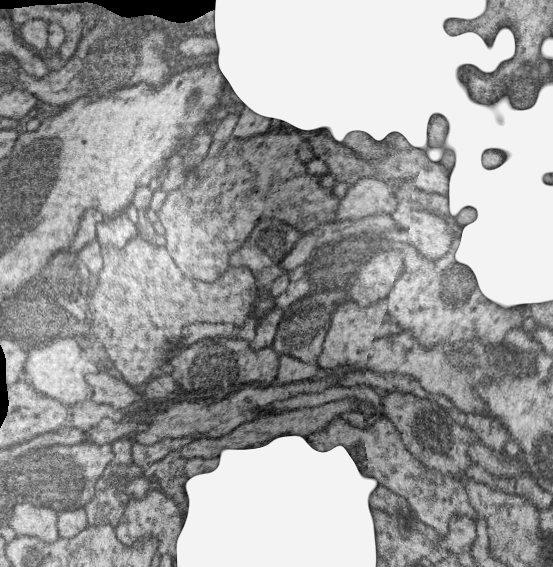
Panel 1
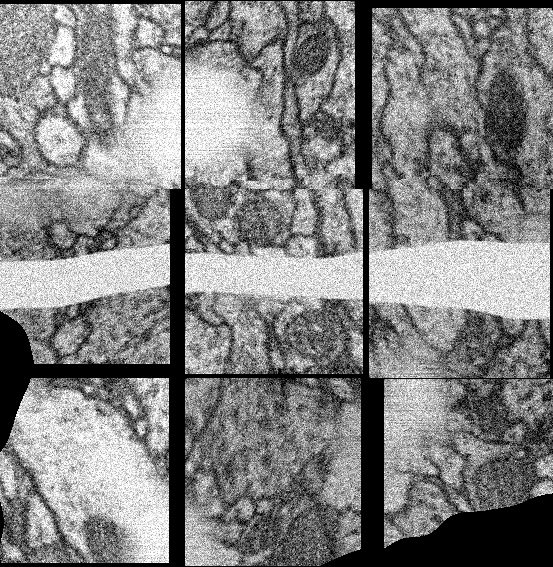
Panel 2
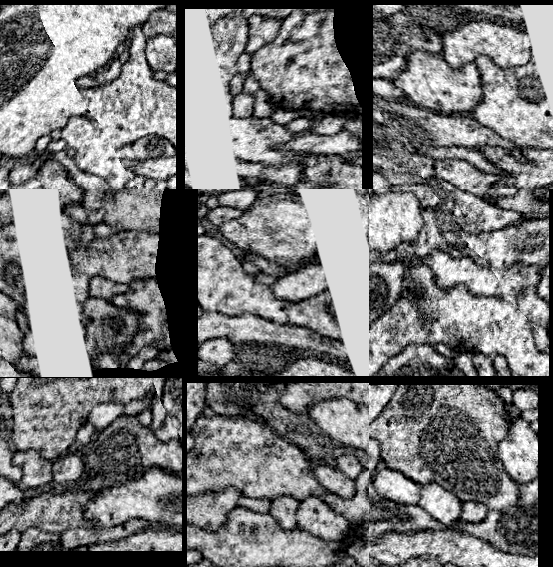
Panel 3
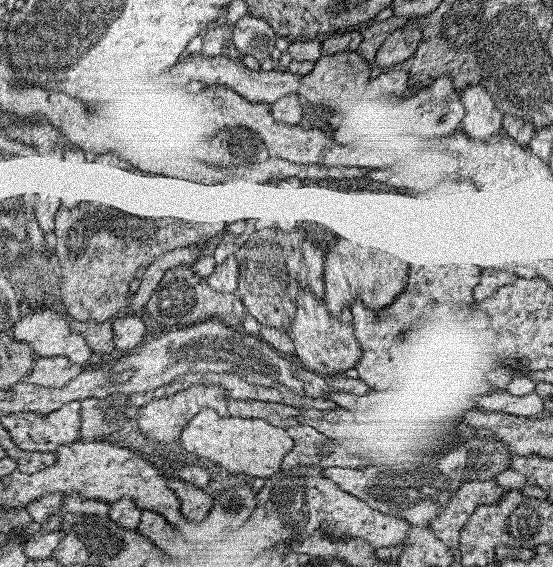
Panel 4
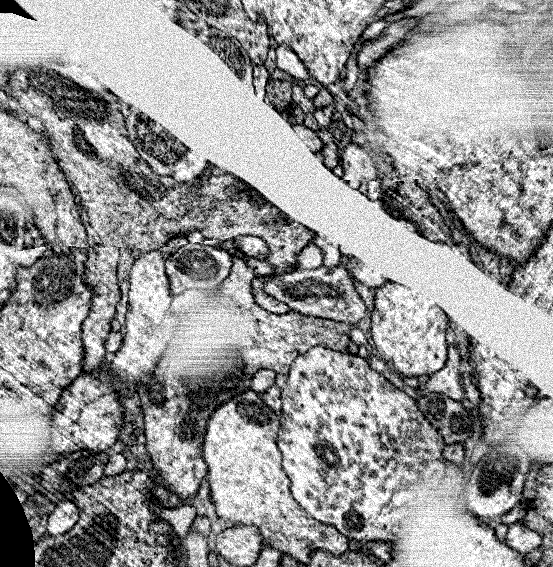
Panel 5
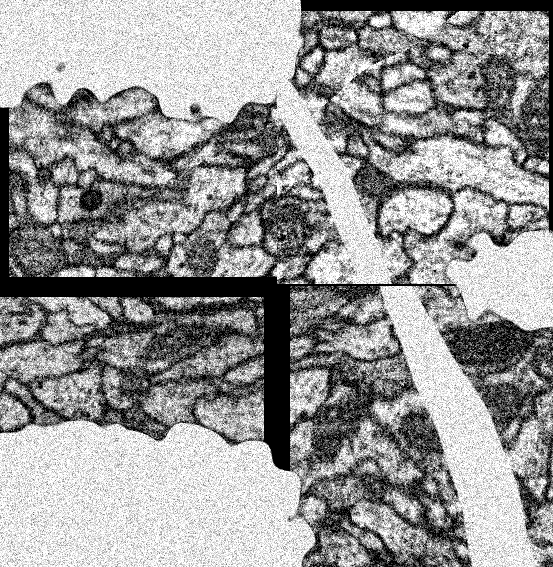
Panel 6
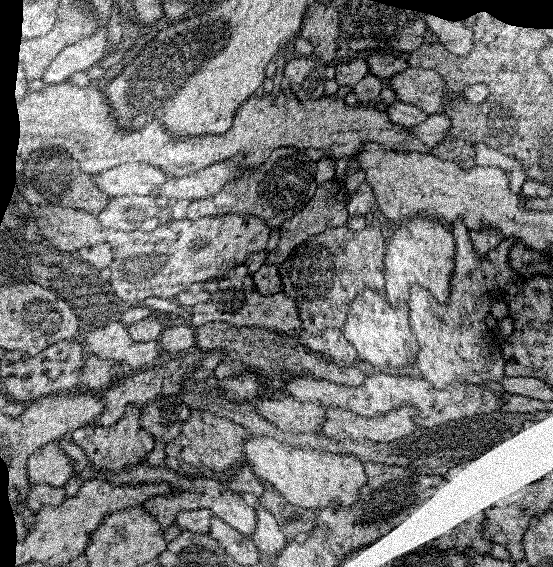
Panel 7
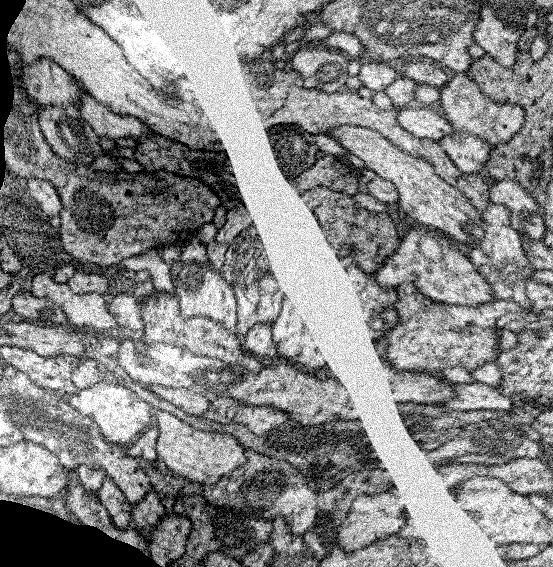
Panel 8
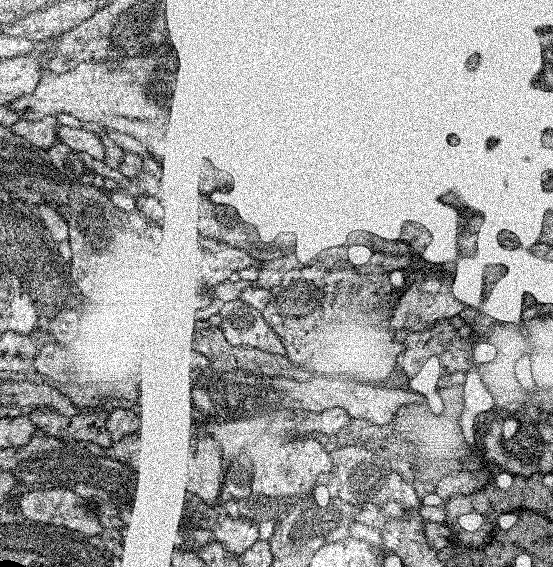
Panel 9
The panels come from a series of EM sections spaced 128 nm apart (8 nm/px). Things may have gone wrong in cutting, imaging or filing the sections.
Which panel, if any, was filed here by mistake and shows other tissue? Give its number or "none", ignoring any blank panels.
5

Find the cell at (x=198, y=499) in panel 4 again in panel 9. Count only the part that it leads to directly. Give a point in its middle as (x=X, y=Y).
(x=257, y=563)

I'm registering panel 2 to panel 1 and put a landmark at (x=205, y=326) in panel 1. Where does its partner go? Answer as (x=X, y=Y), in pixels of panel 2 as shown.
(x=268, y=348)

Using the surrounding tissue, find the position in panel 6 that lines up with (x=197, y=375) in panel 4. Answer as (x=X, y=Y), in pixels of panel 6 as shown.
(x=199, y=356)

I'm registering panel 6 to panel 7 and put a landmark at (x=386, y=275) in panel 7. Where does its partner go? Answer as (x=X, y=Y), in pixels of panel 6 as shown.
(x=388, y=225)

